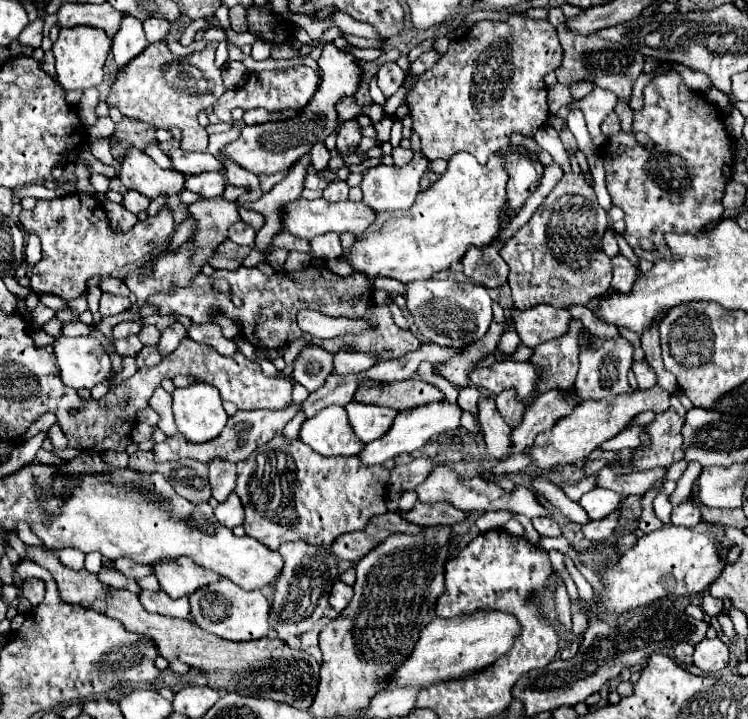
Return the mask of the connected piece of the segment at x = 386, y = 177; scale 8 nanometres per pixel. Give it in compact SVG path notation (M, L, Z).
M417 152L417 168L380 164L371 168L363 180L363 204L373 210L409 210L419 192L419 178L427 170L429 160Z

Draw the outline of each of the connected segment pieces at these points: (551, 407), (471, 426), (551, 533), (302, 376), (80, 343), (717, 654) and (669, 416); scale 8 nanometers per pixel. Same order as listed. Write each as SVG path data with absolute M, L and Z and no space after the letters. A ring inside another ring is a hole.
M557 390L541 394L533 404L525 408L523 420L511 430L511 444L515 444L515 454L529 448L537 434L551 428L559 418L567 416L575 408L577 400L561 400Z
M463 410L461 415L461 426L465 427L473 436L476 436L481 430L480 425L478 425L477 420L474 418L473 414Z
M535 518L533 520L533 526L535 530L541 534L541 536L549 536L549 538L557 538L561 536L561 526L555 522L555 520L549 520L549 518Z
M321 346L303 348L297 356L293 378L307 388L307 392L315 392L325 384L325 378L333 372L333 354L323 350Z
M65 336L53 338L53 352L61 370L61 378L71 388L93 388L109 376L111 360L105 348L93 336Z
M715 638L715 640L701 640L695 646L695 654L693 654L693 664L705 672L705 674L715 674L721 672L723 668L727 668L729 662L729 650L725 646L723 640Z
M669 408L663 414L657 414L657 418L645 426L645 432L651 436L649 446L639 446L633 452L633 470L649 470L655 466L669 468L673 462L683 458L683 428L685 418L677 416L673 408Z

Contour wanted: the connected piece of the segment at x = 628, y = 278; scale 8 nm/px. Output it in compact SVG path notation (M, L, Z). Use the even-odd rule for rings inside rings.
M617 254L613 260L613 290L617 292L629 292L631 290L631 284L635 282L635 276L637 276L637 268L621 254Z

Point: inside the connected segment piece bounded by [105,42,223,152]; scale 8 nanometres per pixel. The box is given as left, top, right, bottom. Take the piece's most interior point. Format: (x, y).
(158, 88)

